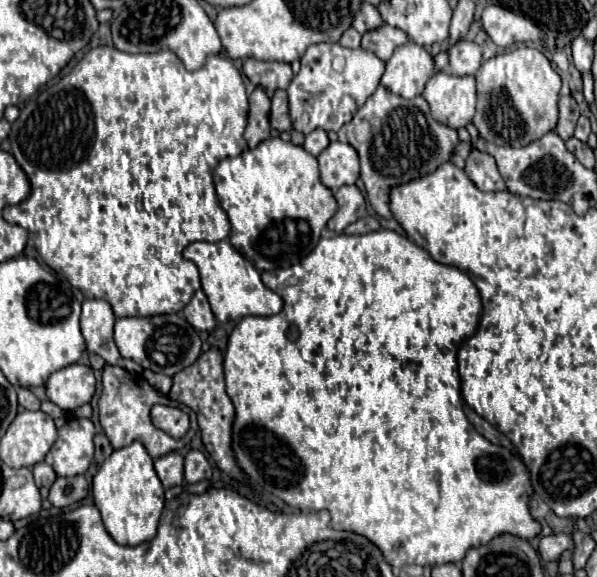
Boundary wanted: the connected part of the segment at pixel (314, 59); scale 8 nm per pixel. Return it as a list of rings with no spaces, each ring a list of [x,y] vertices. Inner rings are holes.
[[[318,43],[308,47],[300,63],[300,73],[294,75],[288,87],[288,103],[294,129],[302,133],[310,133],[314,129],[340,131],[340,127],[348,123],[366,103],[366,99],[376,91],[386,69],[386,63],[372,55],[372,51],[346,49],[336,43]],[[336,57],[344,61],[340,73],[334,69]]]

